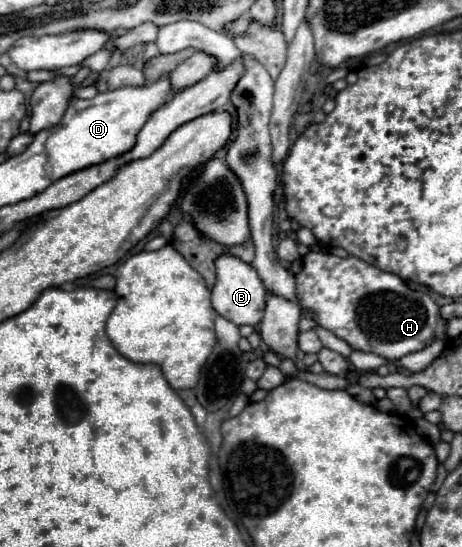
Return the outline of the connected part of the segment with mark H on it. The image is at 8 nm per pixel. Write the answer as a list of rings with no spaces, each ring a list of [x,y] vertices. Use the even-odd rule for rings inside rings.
[[[310,251],[302,261],[302,271],[296,275],[300,305],[312,309],[316,323],[348,341],[352,349],[372,351],[396,361],[408,353],[422,351],[444,333],[444,321],[432,297],[410,289],[398,275],[376,269],[358,257],[340,259]]]

